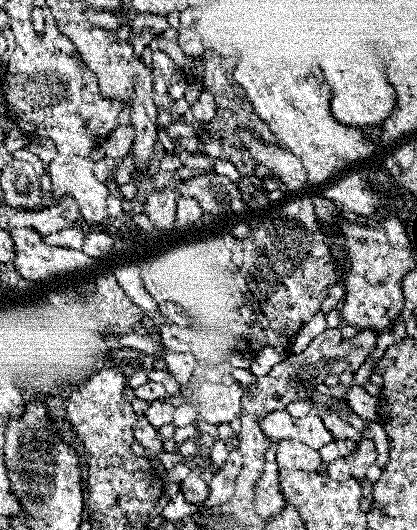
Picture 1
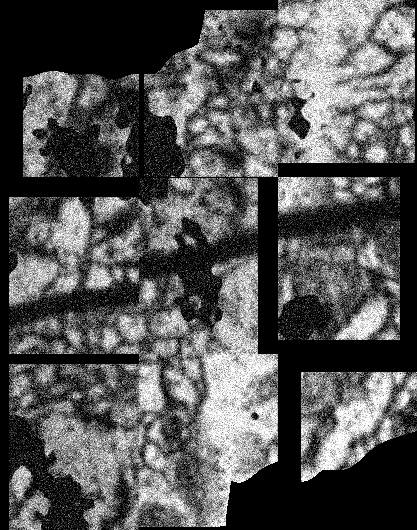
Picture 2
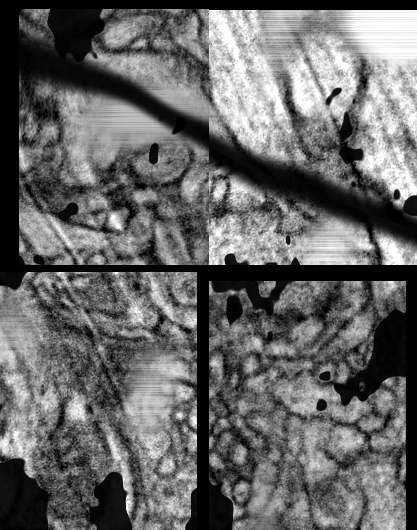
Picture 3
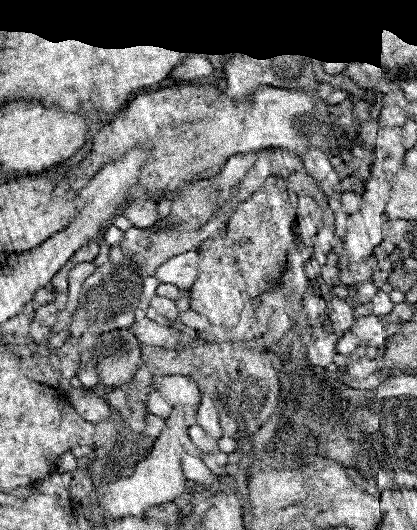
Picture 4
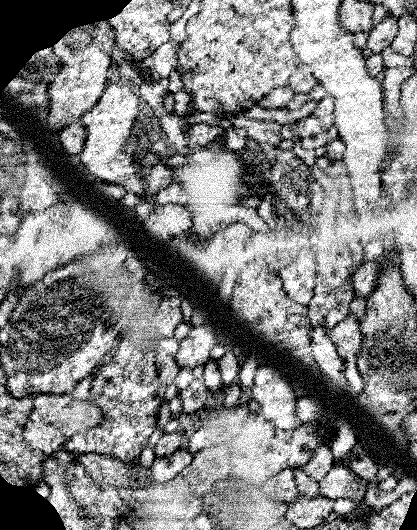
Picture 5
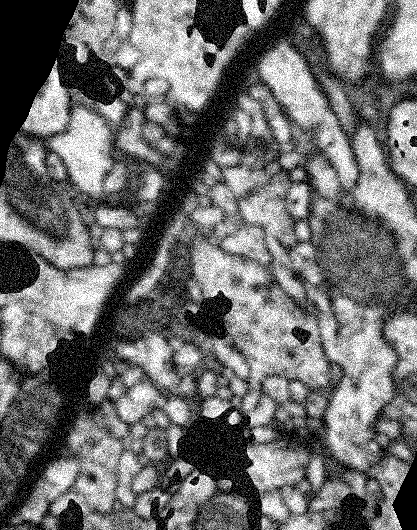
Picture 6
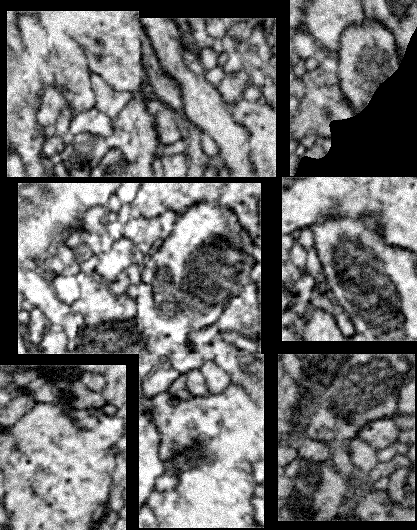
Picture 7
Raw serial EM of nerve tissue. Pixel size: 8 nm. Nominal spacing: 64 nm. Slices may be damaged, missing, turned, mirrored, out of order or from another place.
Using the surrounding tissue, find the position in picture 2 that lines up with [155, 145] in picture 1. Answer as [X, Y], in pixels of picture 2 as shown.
[82, 372]

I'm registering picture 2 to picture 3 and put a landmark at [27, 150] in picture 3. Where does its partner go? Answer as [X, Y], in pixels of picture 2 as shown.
[145, 449]

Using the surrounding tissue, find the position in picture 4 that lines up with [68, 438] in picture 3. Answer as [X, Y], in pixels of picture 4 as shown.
[371, 463]

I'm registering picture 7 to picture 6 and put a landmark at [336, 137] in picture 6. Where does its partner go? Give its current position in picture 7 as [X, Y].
[12, 171]

